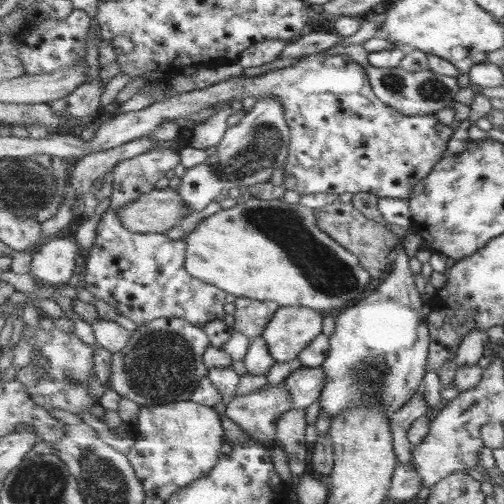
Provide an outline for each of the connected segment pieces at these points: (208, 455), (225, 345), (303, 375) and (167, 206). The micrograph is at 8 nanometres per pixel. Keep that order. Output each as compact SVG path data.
M191 400L141 406L137 425L131 426L135 445L129 450L128 458L133 469L136 470L136 476L144 485L147 496L159 498L167 503L181 488L187 488L195 480L209 476L217 464L224 459L221 448L225 444L226 433L221 423L215 408Z
M221 320L207 323L203 328L213 346L225 349L233 360L245 360L252 338L239 332L233 325L227 326Z
M301 365L291 371L284 382L293 397L293 409L309 408L319 401L327 381L328 376L323 367Z
M169 188L155 189L141 195L128 206L119 207L117 216L120 216L124 227L133 233L155 234L166 233L190 213L178 190Z

